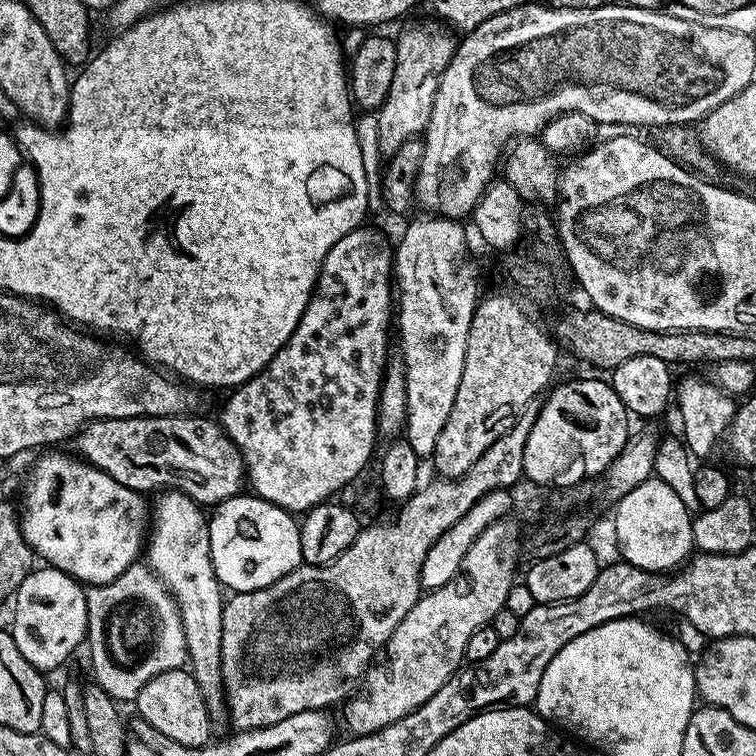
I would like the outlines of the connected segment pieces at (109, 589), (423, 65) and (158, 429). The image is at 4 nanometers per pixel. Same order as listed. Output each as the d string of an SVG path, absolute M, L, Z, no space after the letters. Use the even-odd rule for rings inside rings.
M137 562L130 565L116 580L99 585L95 590L89 591L87 598L88 614L106 614L108 608L112 608L114 604L132 600L132 622L136 622L140 626L140 630L146 632L144 636L148 636L148 646L150 646L150 638L156 636L156 640L158 640L154 654L148 654L152 658L146 660L142 670L122 672L114 664L110 664L110 660L104 652L104 636L102 636L100 624L96 620L88 620L86 648L92 651L92 672L96 675L93 676L94 683L102 686L102 690L106 690L106 694L110 694L113 700L117 702L123 702L123 700L135 701L136 695L142 690L142 686L146 686L146 682L150 682L150 678L154 678L166 670L185 667L188 660L188 646L180 617L180 607L177 606L176 600L172 597L168 587L157 578L156 573L148 567L147 563ZM158 618L160 618L160 624L162 624L160 632L158 632Z
M435 23L412 24L401 36L395 37L394 82L390 82L390 94L386 94L386 102L375 113L381 154L384 158L393 156L406 142L417 139L430 122L438 82L446 66L452 61L457 46L457 41L452 40L453 33L443 23Z
M130 414L126 418L110 418L109 420L94 420L83 427L76 433L74 437L75 451L78 453L81 460L88 461L89 464L95 466L110 474L110 478L114 478L114 482L122 482L122 486L133 488L138 493L148 494L151 488L155 490L175 490L178 492L185 492L188 497L196 501L201 506L215 506L220 504L223 500L230 499L231 496L236 496L242 492L246 484L246 469L244 466L244 459L238 450L238 446L234 441L224 433L223 427L215 419L207 420L204 416L192 416L193 414L181 414L178 416L145 416L143 414Z

